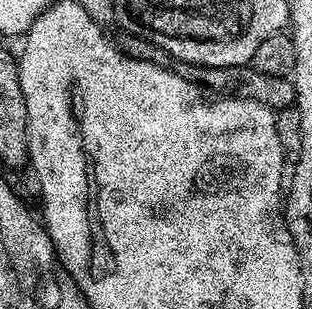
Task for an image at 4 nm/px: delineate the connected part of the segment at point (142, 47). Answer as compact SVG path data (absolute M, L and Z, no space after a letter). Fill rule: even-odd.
M132 36L126 37L123 42L123 49L126 54L138 58L144 62L150 62L156 66L171 67L183 80L195 84L202 91L210 90L210 95L219 98L238 98L239 100L251 100L263 104L274 112L290 109L294 105L293 84L289 78L279 76L267 76L259 72L252 64L248 66L196 66L190 62L175 61L174 58L163 53L155 44L151 44L142 38Z

